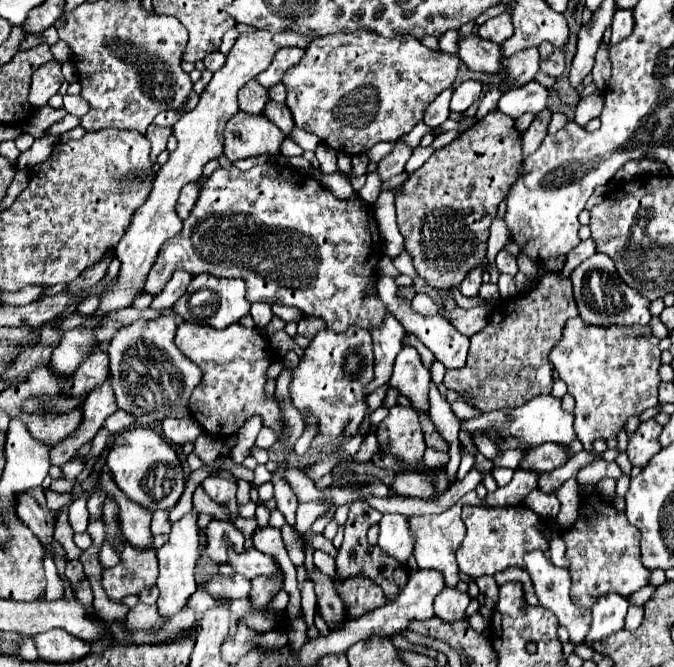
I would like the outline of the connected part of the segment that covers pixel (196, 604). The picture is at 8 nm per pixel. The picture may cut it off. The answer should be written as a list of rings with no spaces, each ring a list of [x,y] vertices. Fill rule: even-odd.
[[[198,588],[189,598],[188,605],[200,616],[201,613],[206,612],[209,608],[217,606],[217,602],[212,596],[209,597],[206,590]]]

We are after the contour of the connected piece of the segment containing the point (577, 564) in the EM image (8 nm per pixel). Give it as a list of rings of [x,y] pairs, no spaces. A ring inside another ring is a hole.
[[[586,494],[578,508],[578,518],[572,528],[564,530],[562,540],[566,544],[568,572],[572,578],[572,600],[582,608],[592,604],[610,592],[630,596],[632,592],[650,584],[650,570],[640,558],[640,532],[634,528],[624,512],[618,512],[610,502],[600,500],[598,494]]]

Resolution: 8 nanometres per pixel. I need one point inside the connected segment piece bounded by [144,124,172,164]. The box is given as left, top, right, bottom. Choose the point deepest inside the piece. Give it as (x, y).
(157, 136)

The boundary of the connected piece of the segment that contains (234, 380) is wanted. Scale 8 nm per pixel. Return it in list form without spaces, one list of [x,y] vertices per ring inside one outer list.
[[[182,322],[174,338],[178,350],[190,358],[200,370],[202,380],[190,396],[190,412],[194,420],[212,436],[226,438],[236,434],[238,428],[252,416],[260,416],[280,436],[280,408],[276,398],[264,396],[266,368],[274,358],[268,338],[258,328],[242,328],[230,324],[230,328],[210,328],[206,324]]]

